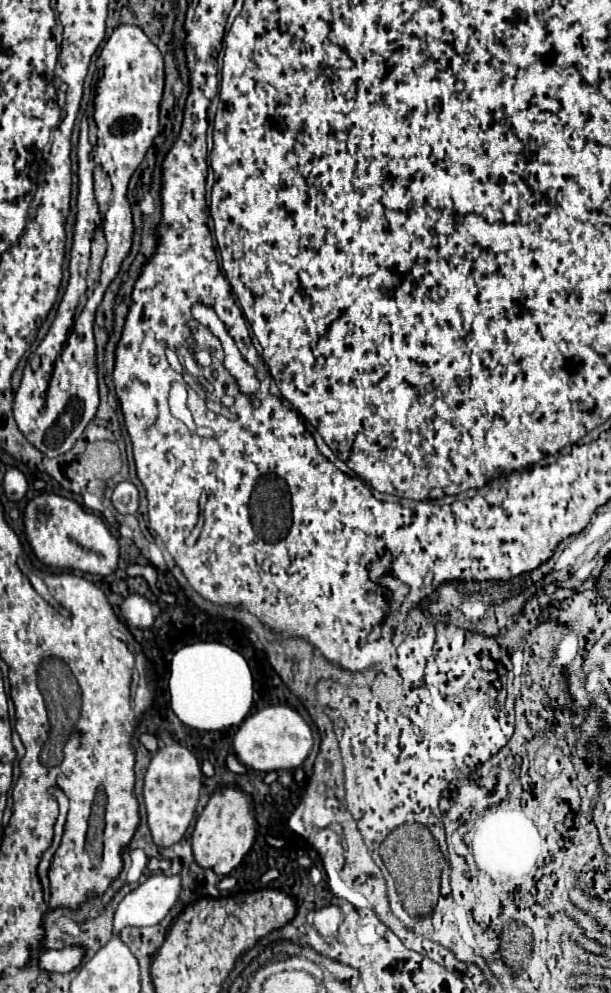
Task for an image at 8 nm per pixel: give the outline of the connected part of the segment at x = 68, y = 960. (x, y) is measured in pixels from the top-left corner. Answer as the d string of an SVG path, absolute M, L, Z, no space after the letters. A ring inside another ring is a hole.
M69 945L69 947L63 947L63 949L51 949L51 951L39 953L39 965L43 969L47 969L49 973L53 973L53 971L69 973L71 969L81 965L83 957L85 957L83 947Z

